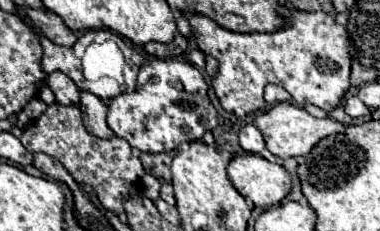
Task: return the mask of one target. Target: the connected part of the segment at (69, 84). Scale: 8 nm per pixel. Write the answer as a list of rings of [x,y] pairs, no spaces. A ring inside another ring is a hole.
[[[51,72],[47,78],[47,86],[53,90],[55,98],[63,106],[79,106],[79,88],[75,82],[63,72]]]

